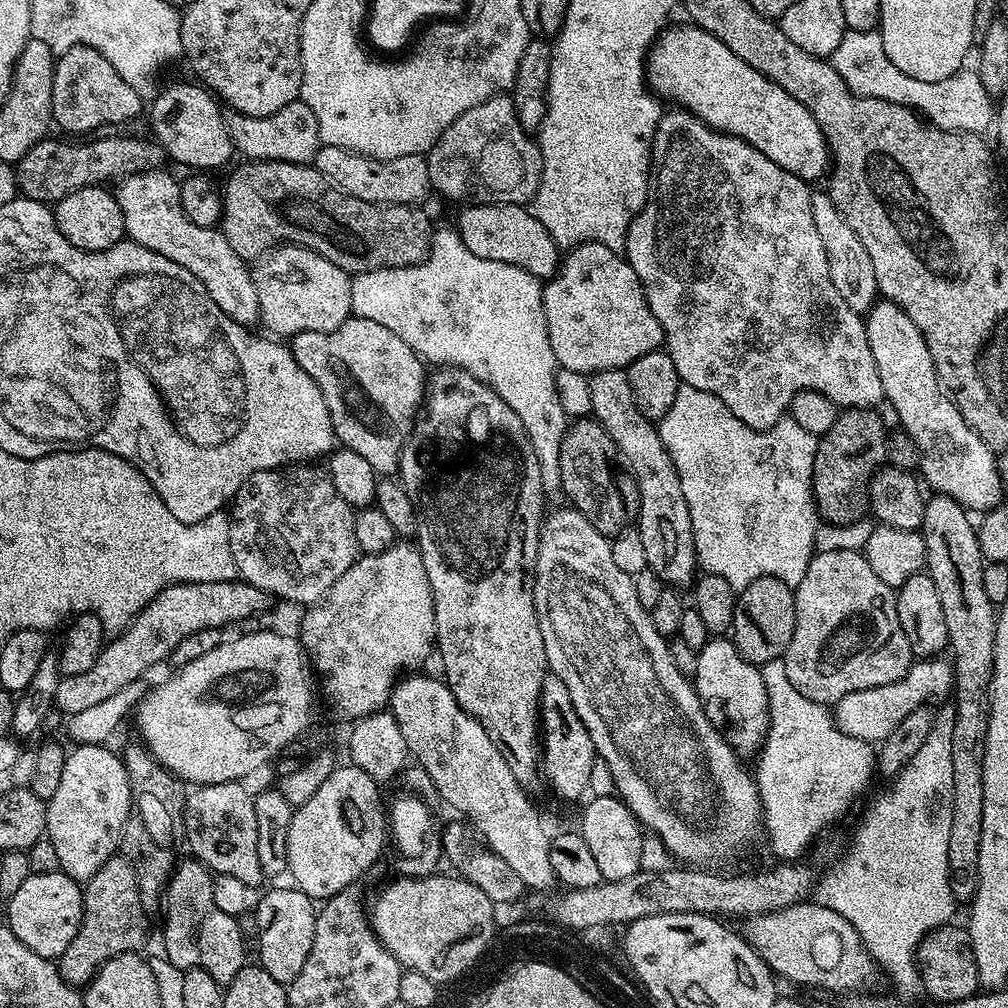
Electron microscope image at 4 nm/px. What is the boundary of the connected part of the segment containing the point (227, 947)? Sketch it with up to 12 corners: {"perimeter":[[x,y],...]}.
{"perimeter":[[175,865],[162,897],[163,955],[222,986],[245,967],[241,921],[214,876]]}

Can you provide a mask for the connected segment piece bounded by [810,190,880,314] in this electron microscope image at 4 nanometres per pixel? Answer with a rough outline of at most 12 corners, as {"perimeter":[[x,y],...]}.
{"perimeter":[[827,191],[810,218],[822,237],[830,282],[850,310],[878,299],[870,253]]}

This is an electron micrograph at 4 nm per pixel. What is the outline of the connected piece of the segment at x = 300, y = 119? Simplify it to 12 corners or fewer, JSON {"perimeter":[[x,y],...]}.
{"perimeter":[[301,99],[263,118],[228,110],[248,160],[312,164],[318,118]]}

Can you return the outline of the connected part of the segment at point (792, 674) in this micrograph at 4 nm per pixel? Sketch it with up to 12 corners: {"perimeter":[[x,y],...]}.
{"perimeter":[[860,550],[816,552],[782,663],[834,706],[914,663]]}

